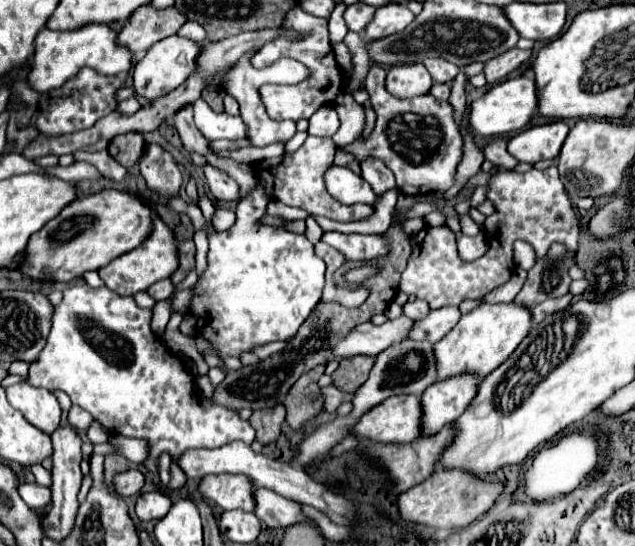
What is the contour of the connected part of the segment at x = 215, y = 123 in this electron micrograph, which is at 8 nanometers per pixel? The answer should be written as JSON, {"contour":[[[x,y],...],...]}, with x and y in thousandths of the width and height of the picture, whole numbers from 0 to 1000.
{"contour":[[[310,181],[304,189],[307,203],[307,229],[310,236],[329,255],[361,255],[376,258],[389,255],[389,236],[380,214],[367,214],[357,207],[339,207],[320,181]]]}

